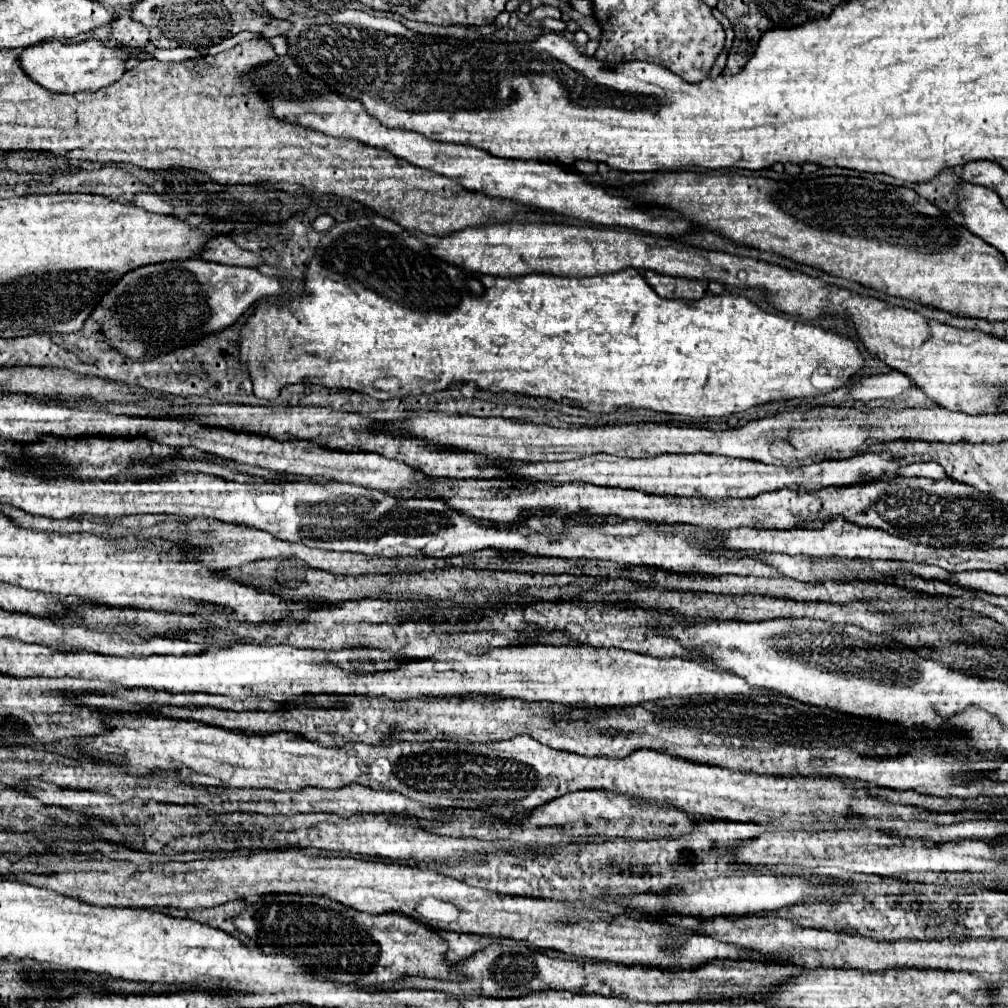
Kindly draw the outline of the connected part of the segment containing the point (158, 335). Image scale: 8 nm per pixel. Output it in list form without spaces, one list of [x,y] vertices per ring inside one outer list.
[[[202,258],[148,264],[132,272],[126,272],[98,302],[98,306],[90,314],[90,320],[102,324],[100,332],[106,336],[106,344],[110,344],[116,352],[124,354],[130,360],[140,360],[144,356],[152,358],[158,354],[192,346],[200,342],[204,336],[216,334],[232,326],[254,302],[262,298],[280,296],[284,292],[284,286],[286,286],[284,280],[278,280],[278,276],[266,276],[258,268],[216,264],[206,262]]]

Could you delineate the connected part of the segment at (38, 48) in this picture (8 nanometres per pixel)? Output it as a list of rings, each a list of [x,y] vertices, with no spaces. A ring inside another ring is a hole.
[[[84,40],[78,44],[62,44],[62,42],[40,42],[32,48],[26,48],[18,60],[20,66],[24,66],[24,70],[28,72],[28,76],[32,76],[32,80],[36,80],[40,86],[52,90],[52,92],[66,92],[66,94],[74,94],[74,92],[96,92],[100,88],[110,86],[114,80],[120,80],[120,76],[126,72],[126,62],[128,58],[124,58],[126,54],[130,54],[130,48],[124,46],[108,46],[102,40]]]

